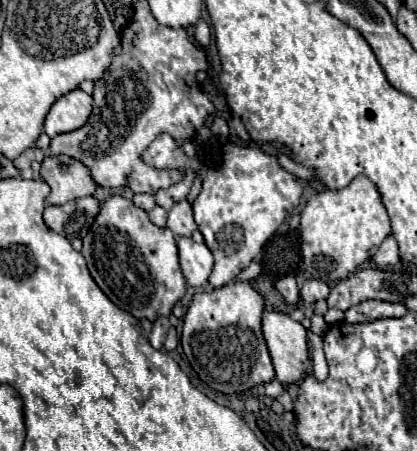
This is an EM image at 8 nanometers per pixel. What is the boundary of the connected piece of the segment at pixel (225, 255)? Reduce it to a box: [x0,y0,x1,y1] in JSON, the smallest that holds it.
[142,133,304,287]

